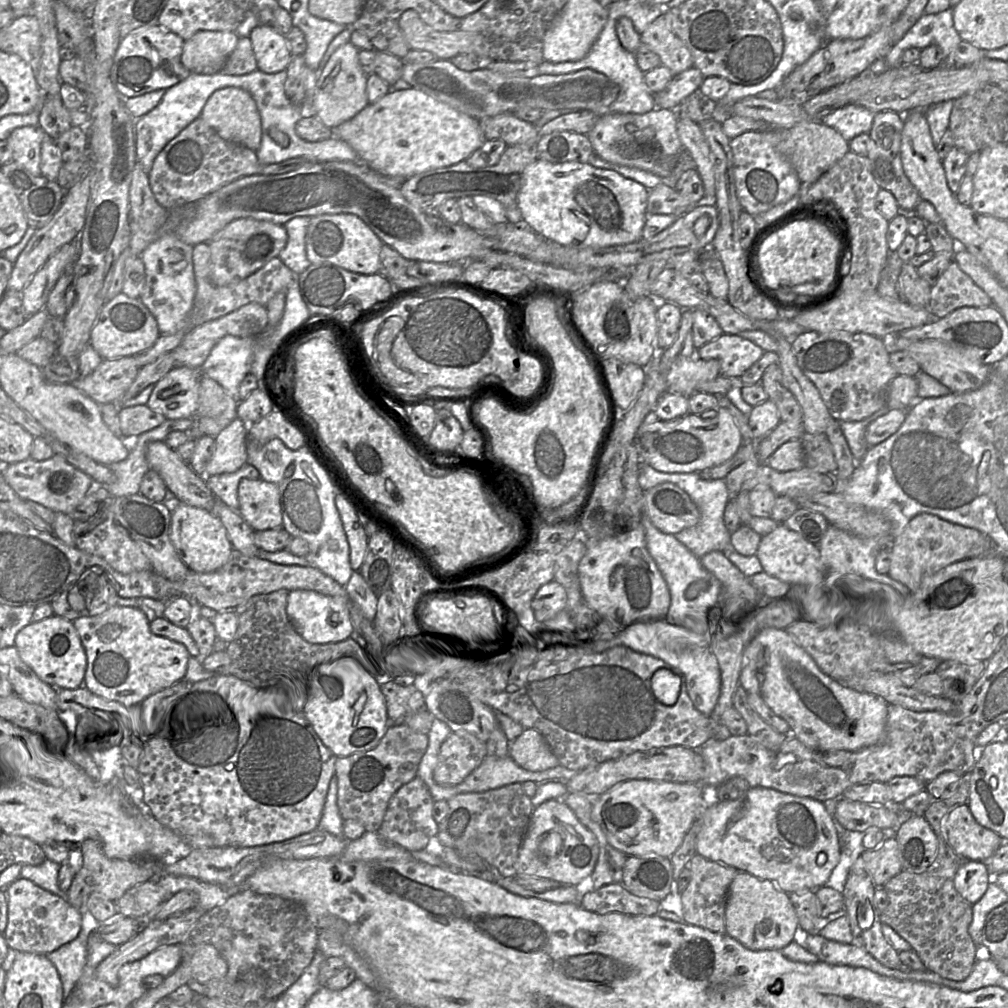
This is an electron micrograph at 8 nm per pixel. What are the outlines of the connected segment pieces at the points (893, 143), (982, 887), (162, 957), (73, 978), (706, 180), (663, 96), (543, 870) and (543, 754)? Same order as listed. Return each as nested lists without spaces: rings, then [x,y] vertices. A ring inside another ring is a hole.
[[[883,111],[874,116],[872,128],[869,131],[871,142],[866,157],[871,164],[871,173],[881,189],[893,194],[900,209],[904,213],[913,213],[922,198],[904,173],[901,155],[901,134],[904,126],[904,116],[893,111]]]
[[[964,861],[954,877],[956,891],[969,903],[976,903],[992,881],[992,873],[986,862]]]
[[[163,945],[138,961],[124,964],[118,973],[121,973],[123,982],[127,979],[131,986],[133,982],[142,983],[145,977],[155,973],[166,978],[176,970],[181,961],[180,945]]]
[[[86,908],[79,910],[82,914],[82,930],[78,937],[46,955],[59,973],[64,1001],[83,974],[87,960],[88,938],[101,925],[89,910]]]
[[[679,117],[677,132],[683,149],[688,151],[695,162],[704,187],[704,197],[697,205],[716,204],[714,156],[703,135],[700,125],[689,118]]]
[[[694,66],[675,75],[662,91],[654,94],[656,107],[676,110],[687,96],[700,89],[704,78]]]
[[[550,799],[536,807],[531,815],[516,861],[515,877],[541,877],[557,881],[562,885],[576,886],[590,876],[599,854],[597,840],[561,799]],[[550,832],[561,836],[560,851],[550,856],[542,852],[542,842],[550,845],[553,839],[545,838]]]
[[[524,729],[511,743],[508,755],[528,771],[545,771],[559,765],[546,740],[535,729]]]

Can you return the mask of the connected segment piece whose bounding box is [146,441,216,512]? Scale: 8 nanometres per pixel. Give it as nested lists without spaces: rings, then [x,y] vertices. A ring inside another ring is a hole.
[[[164,441],[151,442],[147,446],[146,459],[150,469],[160,475],[167,489],[176,497],[177,503],[184,503],[212,512],[216,497],[207,486],[206,479],[196,474],[190,465],[185,464],[175,449],[167,446]]]

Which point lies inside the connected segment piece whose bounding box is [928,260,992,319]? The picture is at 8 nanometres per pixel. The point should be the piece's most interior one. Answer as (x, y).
(954, 289)

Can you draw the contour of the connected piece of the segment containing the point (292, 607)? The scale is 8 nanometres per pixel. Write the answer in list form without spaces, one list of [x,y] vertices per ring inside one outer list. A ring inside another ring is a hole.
[[[310,590],[289,591],[287,615],[298,634],[313,646],[329,646],[354,638],[355,626],[349,613],[349,602]]]

